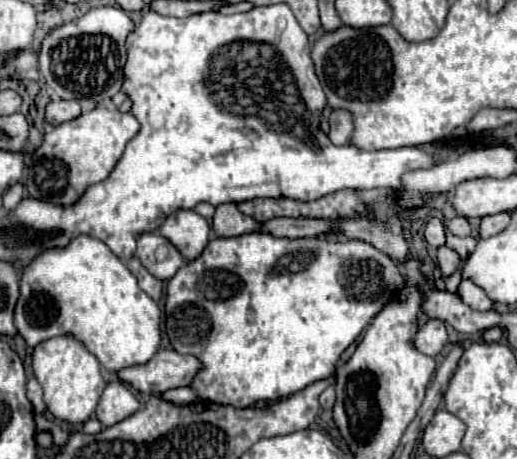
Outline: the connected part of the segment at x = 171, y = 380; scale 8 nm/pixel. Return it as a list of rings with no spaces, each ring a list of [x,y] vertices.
[[[159,349],[151,361],[117,371],[117,377],[131,383],[139,393],[161,395],[167,389],[191,385],[191,379],[201,369],[201,363],[193,355],[181,355],[177,351]]]

